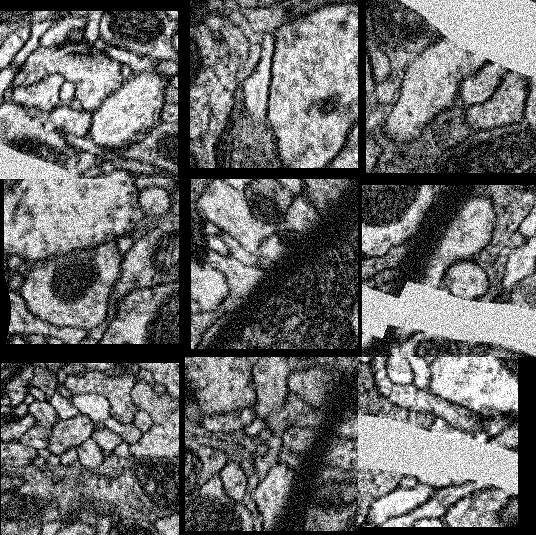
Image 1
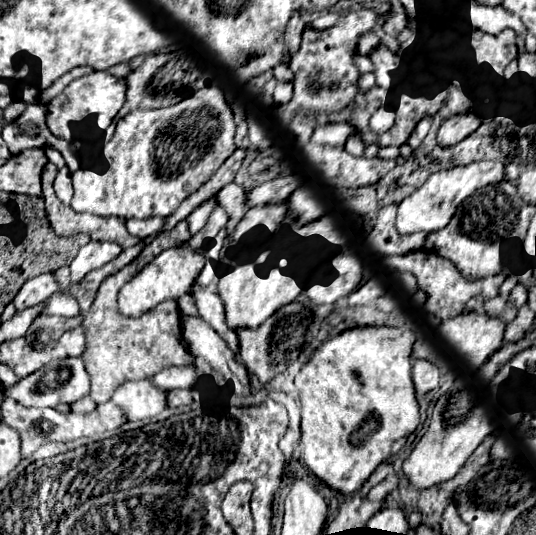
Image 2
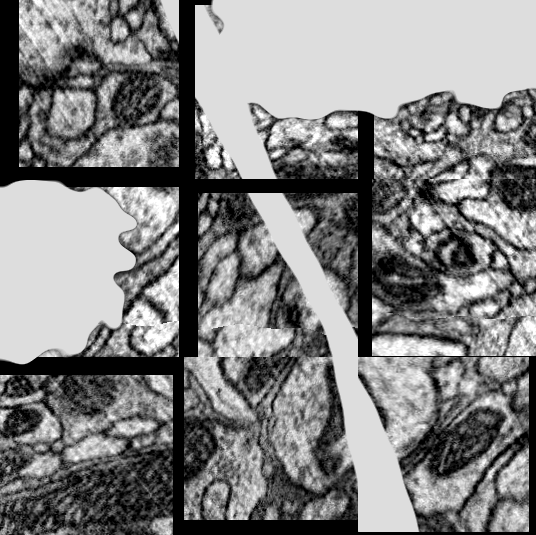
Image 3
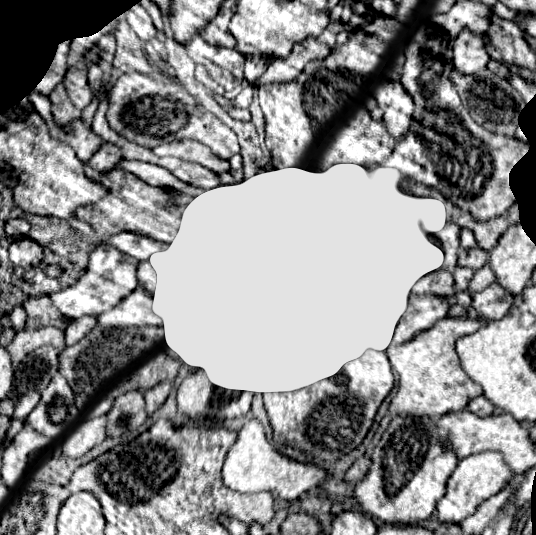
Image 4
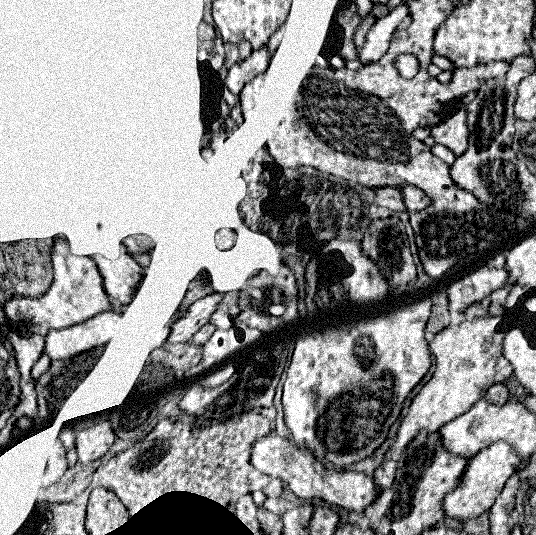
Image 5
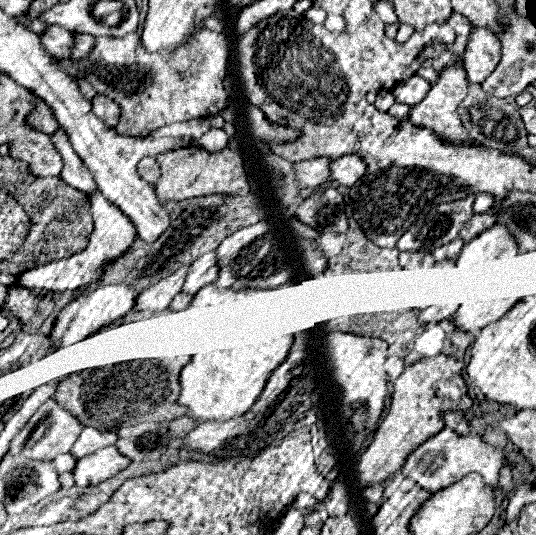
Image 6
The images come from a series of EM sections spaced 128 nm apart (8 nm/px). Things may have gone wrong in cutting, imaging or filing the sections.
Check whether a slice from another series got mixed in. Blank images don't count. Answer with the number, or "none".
none

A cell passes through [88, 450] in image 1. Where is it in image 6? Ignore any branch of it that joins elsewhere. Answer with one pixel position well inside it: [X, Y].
[483, 53]

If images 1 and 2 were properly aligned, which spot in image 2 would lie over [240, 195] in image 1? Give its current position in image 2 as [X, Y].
[27, 341]

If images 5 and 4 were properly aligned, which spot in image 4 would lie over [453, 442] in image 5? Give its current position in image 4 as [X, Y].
[433, 449]

